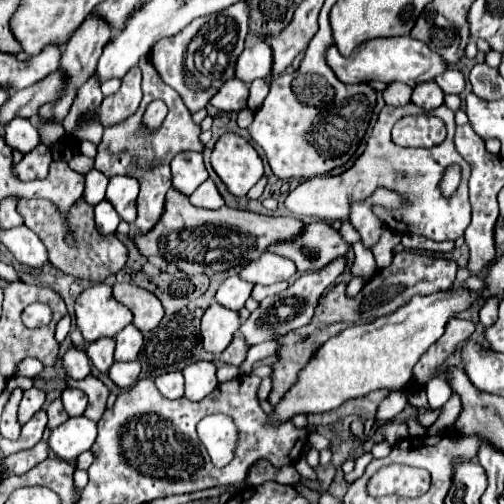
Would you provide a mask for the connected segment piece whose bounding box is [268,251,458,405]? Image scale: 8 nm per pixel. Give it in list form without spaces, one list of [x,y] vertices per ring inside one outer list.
[[[402,251],[402,253],[394,255],[394,261],[392,261],[390,267],[376,271],[374,277],[362,287],[362,291],[354,299],[346,297],[344,285],[336,285],[326,297],[320,299],[310,325],[300,327],[298,331],[290,331],[286,337],[278,339],[278,341],[282,341],[282,349],[278,353],[280,359],[274,363],[272,393],[270,393],[268,401],[272,405],[282,401],[286,391],[290,391],[290,387],[296,383],[298,373],[308,365],[308,361],[316,355],[316,351],[332,335],[336,335],[336,333],[340,333],[340,331],[344,331],[344,329],[348,329],[352,325],[370,323],[370,321],[374,321],[378,317],[390,315],[396,309],[400,309],[402,305],[406,305],[416,295],[432,295],[436,291],[450,289],[454,279],[456,279],[456,271],[458,271],[458,265],[454,261],[434,259],[434,257],[426,257],[426,255],[412,253],[412,251]]]

